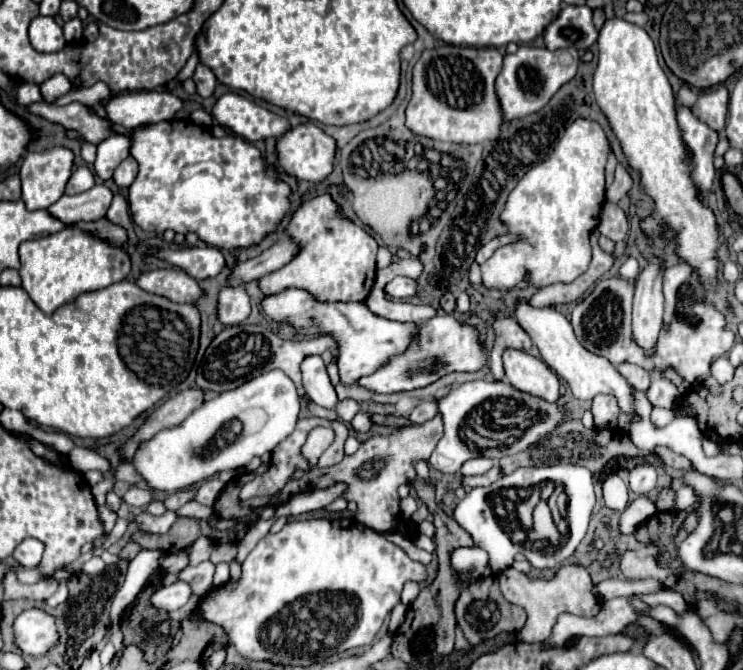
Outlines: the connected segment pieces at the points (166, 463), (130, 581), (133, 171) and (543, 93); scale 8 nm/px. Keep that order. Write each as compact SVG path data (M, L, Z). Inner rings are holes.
M267 370L245 382L243 386L223 392L209 402L203 402L203 406L197 408L181 426L161 430L153 440L139 446L131 462L145 478L149 488L163 492L185 490L213 474L243 468L251 458L271 452L279 442L293 434L299 408L301 398L293 380L281 370ZM235 418L243 424L243 432L223 448L209 448L209 442L215 440L221 426Z
M143 548L129 564L127 570L127 578L123 582L123 588L115 594L113 604L111 604L111 612L109 618L111 624L120 624L123 618L123 610L127 608L127 604L131 604L135 600L135 594L139 594L139 590L143 588L143 584L147 582L147 578L153 574L155 568L159 568L159 560L161 560L161 550L147 550Z
M135 158L123 160L123 162L115 168L115 172L113 172L115 184L117 184L119 188L123 188L123 190L131 186L131 182L135 180L135 176L137 176L137 160L135 160Z
M519 46L515 54L505 54L503 70L495 80L495 92L499 98L503 120L511 122L540 111L551 96L577 74L577 66L579 54L575 48L561 48L551 52L547 48Z

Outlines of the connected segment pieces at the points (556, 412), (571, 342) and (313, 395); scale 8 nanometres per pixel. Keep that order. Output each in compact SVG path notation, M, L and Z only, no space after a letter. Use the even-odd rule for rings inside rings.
M505 380L465 382L445 396L437 406L445 422L445 434L433 450L429 464L445 474L459 472L465 460L477 456L499 460L523 452L553 432L567 414L567 406L525 394Z
M517 300L513 314L515 314L515 320L519 322L519 326L531 336L533 344L539 348L545 364L569 384L575 398L593 400L597 394L613 394L619 400L619 408L623 412L635 412L635 408L631 404L629 382L615 370L615 366L607 358L591 354L589 350L585 350L579 344L579 340L573 334L573 326L565 318L565 314L561 314L555 306L537 308L537 306L529 304L529 300Z
M317 354L305 356L301 362L301 374L303 374L303 388L305 388L307 396L323 408L335 408L337 396L329 382L323 358Z

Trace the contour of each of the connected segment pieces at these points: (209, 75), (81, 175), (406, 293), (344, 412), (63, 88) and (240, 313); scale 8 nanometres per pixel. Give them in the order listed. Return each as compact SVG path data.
M197 64L195 68L195 74L193 74L193 80L195 80L195 86L197 86L197 94L203 96L203 98L209 98L215 90L215 84L217 84L217 78L215 74L203 66L203 64Z
M81 166L81 168L77 168L77 170L73 172L71 180L67 182L65 194L79 194L79 192L85 192L85 190L89 190L89 188L93 188L93 186L95 186L95 176L91 174L89 168Z
M397 276L393 278L387 286L385 286L385 292L393 298L399 298L399 300L405 300L405 298L413 298L421 292L421 286L417 284L417 280L413 278L407 278L407 276Z
M343 400L343 402L337 404L335 410L337 410L337 414L343 422L351 422L353 416L359 412L359 404L355 400Z
M55 74L47 82L43 82L39 88L41 88L41 94L43 94L45 102L55 102L63 94L67 94L73 86L71 86L71 82L63 74Z
M225 286L219 292L219 320L227 326L241 324L251 312L251 300L245 286Z

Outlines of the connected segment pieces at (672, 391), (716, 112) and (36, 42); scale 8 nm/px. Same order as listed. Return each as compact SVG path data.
M653 378L647 390L647 400L651 402L651 406L673 408L677 404L677 398L681 398L681 394L671 382L665 382L663 378Z
M713 86L705 90L693 108L693 114L707 122L713 130L725 128L727 118L727 88L725 86Z
M37 16L29 24L29 40L37 52L57 52L65 46L63 30L51 16Z

